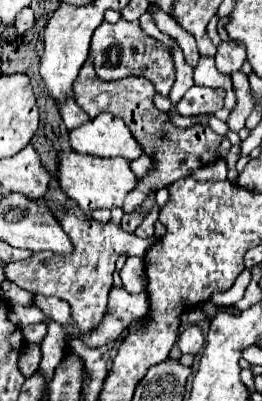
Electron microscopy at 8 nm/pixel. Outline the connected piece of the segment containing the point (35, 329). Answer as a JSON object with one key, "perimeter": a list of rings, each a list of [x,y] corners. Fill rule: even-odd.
{"perimeter":[[[39,322],[39,324],[29,324],[29,326],[23,326],[21,328],[25,332],[25,340],[27,342],[41,342],[47,334],[47,324],[45,322]]]}

